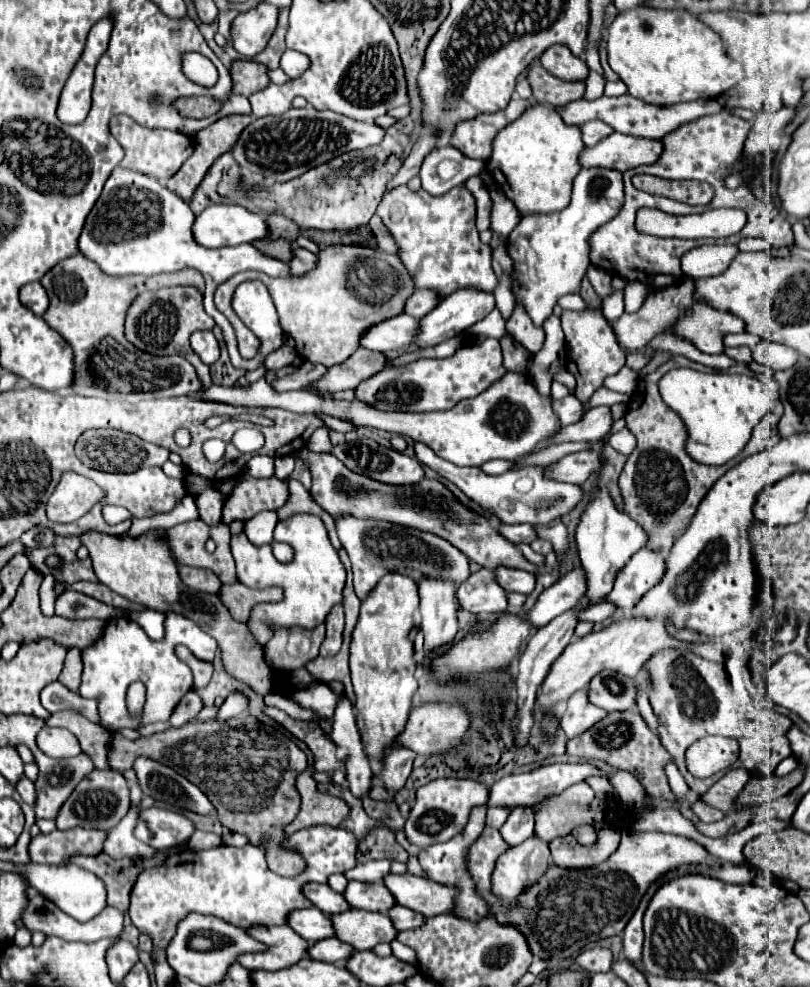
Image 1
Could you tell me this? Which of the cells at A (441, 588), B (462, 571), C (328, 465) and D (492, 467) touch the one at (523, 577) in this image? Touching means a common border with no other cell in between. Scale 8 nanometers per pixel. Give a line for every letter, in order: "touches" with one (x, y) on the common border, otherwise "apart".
A: apart
B: apart
C: touches (517, 568)
D: apart

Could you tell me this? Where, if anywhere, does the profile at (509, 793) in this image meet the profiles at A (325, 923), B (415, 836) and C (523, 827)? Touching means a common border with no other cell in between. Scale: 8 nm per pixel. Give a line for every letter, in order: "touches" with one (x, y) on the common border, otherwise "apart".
A: apart
B: touches (488, 796)
C: touches (525, 805)

